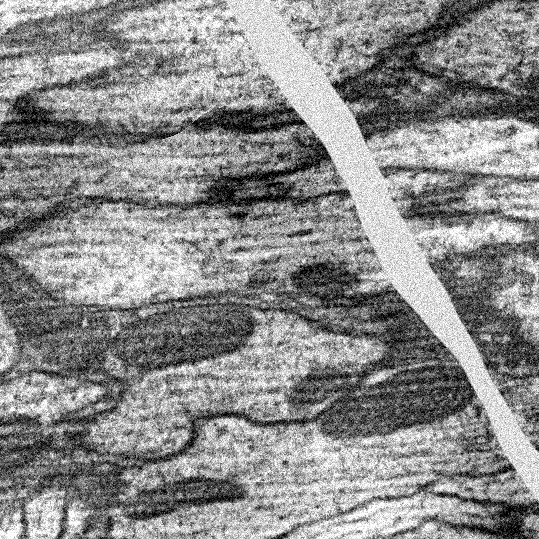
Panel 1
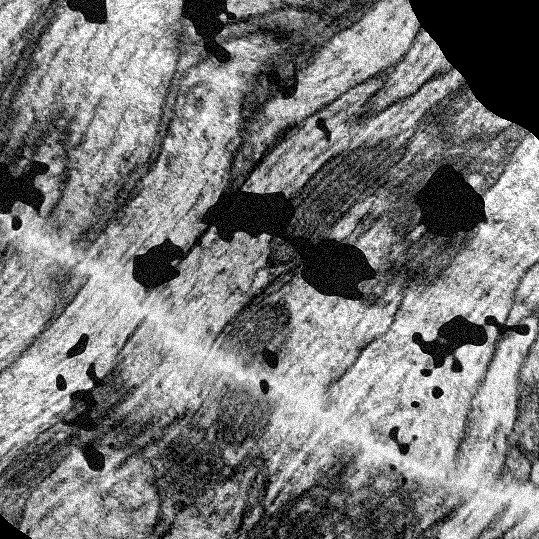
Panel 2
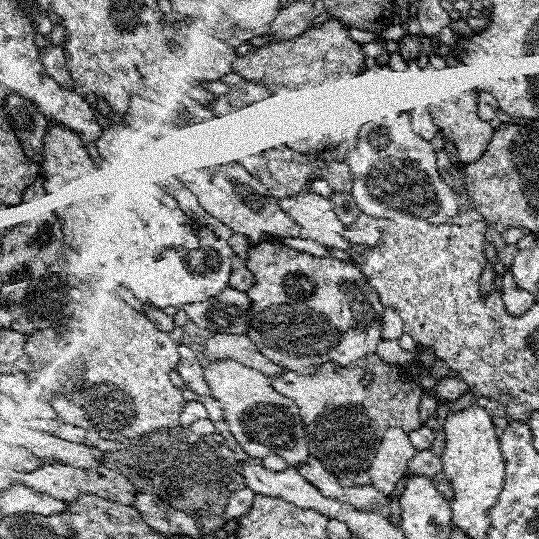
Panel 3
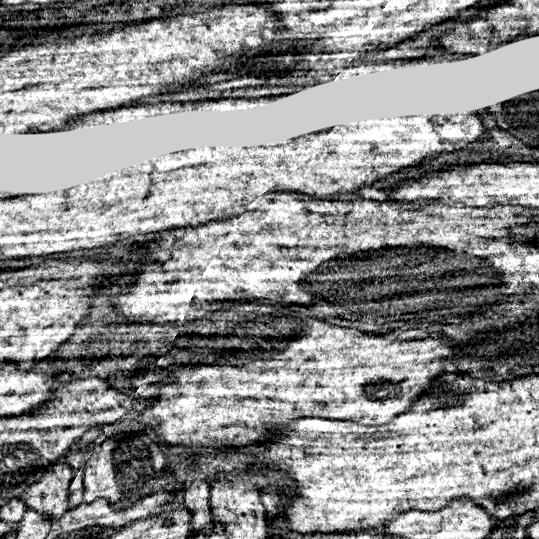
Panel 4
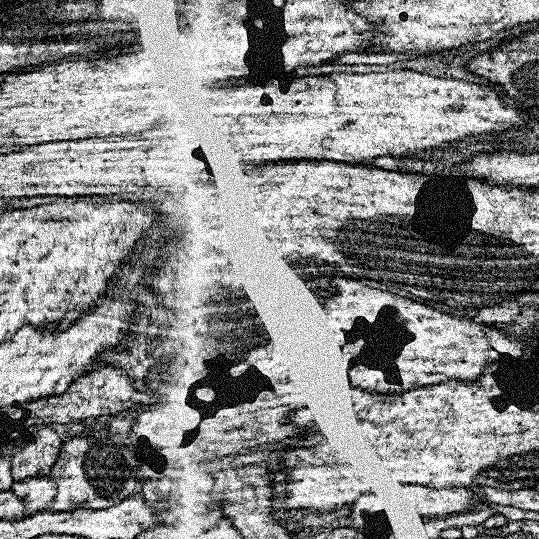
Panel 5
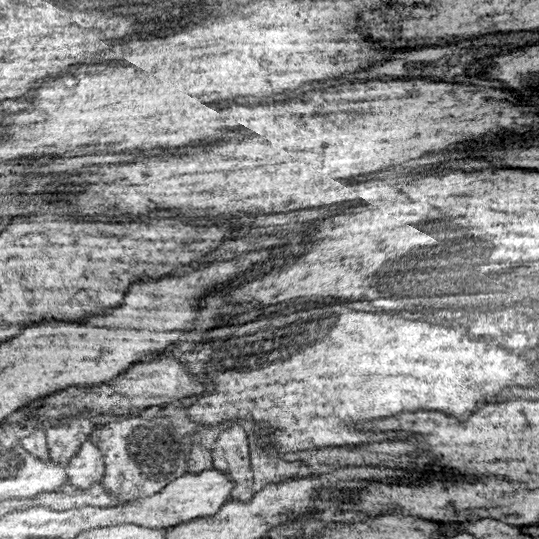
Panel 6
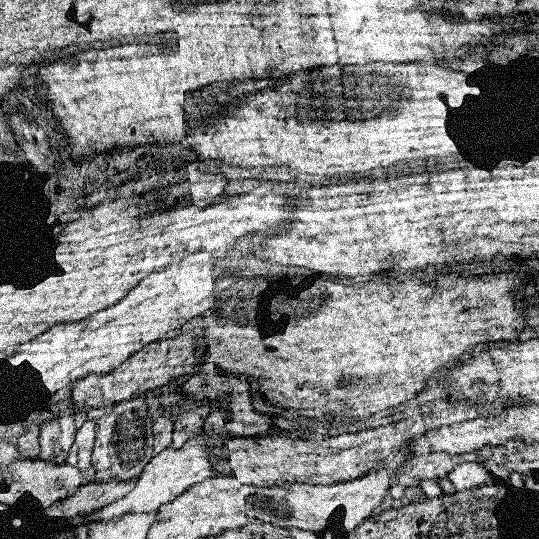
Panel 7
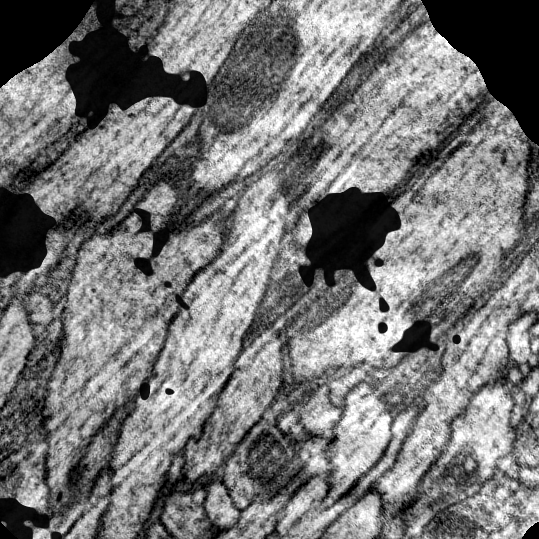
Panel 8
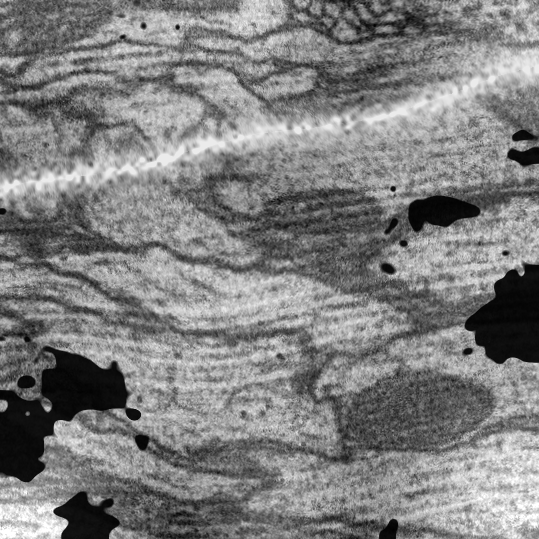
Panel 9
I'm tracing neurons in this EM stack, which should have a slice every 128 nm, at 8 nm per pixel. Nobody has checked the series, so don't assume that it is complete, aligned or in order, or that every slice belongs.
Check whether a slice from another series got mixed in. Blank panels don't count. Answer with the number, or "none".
3

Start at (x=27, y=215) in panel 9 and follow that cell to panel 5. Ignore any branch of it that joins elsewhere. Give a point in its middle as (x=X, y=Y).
(x=38, y=457)

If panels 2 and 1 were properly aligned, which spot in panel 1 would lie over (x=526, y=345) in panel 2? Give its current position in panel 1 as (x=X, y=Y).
(x=400, y=531)

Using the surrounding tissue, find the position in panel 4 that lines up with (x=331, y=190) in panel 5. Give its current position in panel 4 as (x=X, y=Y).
(x=328, y=231)

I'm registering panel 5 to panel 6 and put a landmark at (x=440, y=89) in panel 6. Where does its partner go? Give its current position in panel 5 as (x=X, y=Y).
(x=464, y=87)

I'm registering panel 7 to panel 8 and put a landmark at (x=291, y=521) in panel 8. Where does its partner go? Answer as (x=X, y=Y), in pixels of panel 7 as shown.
(x=109, y=491)

